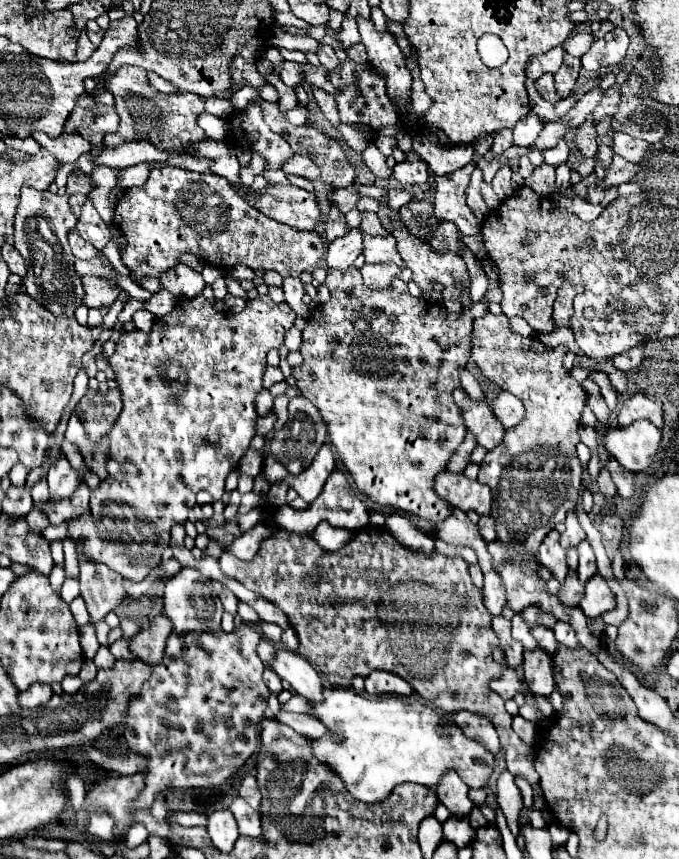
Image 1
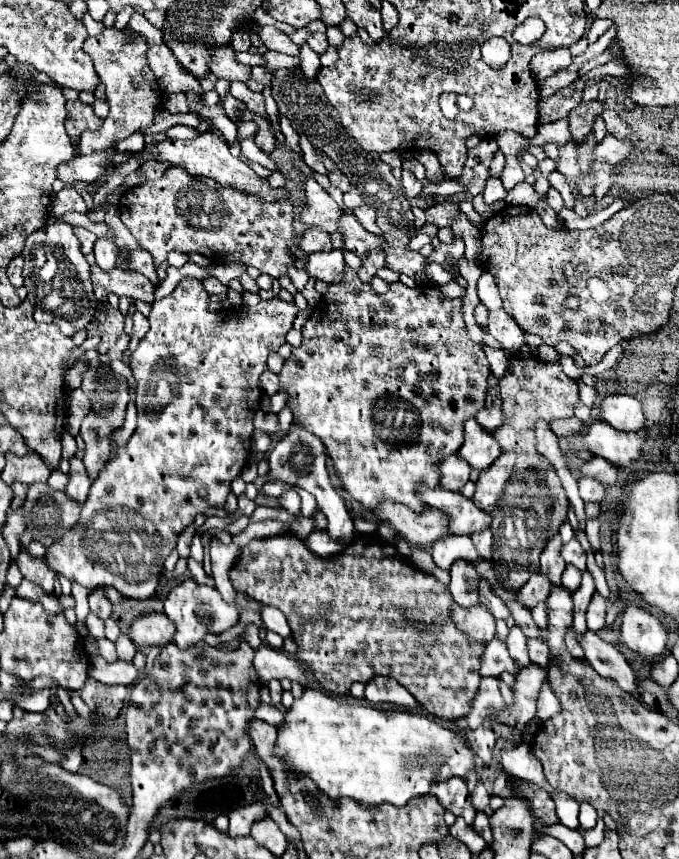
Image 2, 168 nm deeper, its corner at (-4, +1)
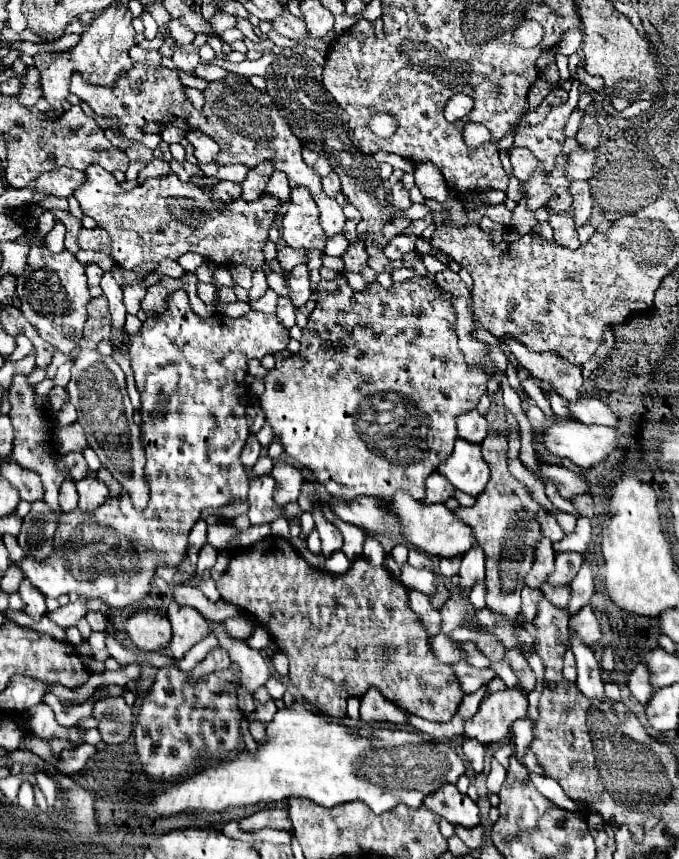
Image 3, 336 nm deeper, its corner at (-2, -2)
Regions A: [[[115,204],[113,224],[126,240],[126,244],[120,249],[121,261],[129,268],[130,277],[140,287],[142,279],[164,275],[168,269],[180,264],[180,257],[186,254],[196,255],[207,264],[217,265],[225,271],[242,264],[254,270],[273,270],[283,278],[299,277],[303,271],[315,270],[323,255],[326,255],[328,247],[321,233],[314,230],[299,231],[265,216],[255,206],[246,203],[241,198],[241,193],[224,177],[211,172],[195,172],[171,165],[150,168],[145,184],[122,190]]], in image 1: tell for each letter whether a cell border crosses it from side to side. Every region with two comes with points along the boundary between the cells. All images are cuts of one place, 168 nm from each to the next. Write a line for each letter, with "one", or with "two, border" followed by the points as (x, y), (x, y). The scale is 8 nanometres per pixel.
A: one

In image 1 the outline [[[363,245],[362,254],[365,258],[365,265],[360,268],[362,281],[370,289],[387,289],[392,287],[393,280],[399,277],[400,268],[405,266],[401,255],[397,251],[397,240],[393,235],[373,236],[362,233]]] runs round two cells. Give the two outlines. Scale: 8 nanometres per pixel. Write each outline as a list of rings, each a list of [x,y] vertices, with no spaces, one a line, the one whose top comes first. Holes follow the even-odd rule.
[[[362,233],[362,235],[362,254],[367,263],[380,264],[393,262],[399,268],[405,266],[401,255],[397,251],[397,240],[393,235],[373,236],[365,233]]]
[[[365,262],[365,265],[360,268],[362,281],[370,289],[387,289],[392,287],[393,280],[399,277],[400,268],[390,263],[370,264]]]

